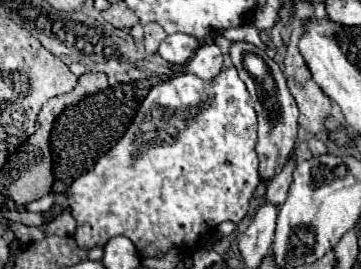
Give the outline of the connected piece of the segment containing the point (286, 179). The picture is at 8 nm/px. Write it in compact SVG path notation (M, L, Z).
M290 159L288 165L268 183L268 191L266 191L266 201L268 203L278 203L278 207L286 201L286 193L292 181L292 171L294 171L294 161Z

